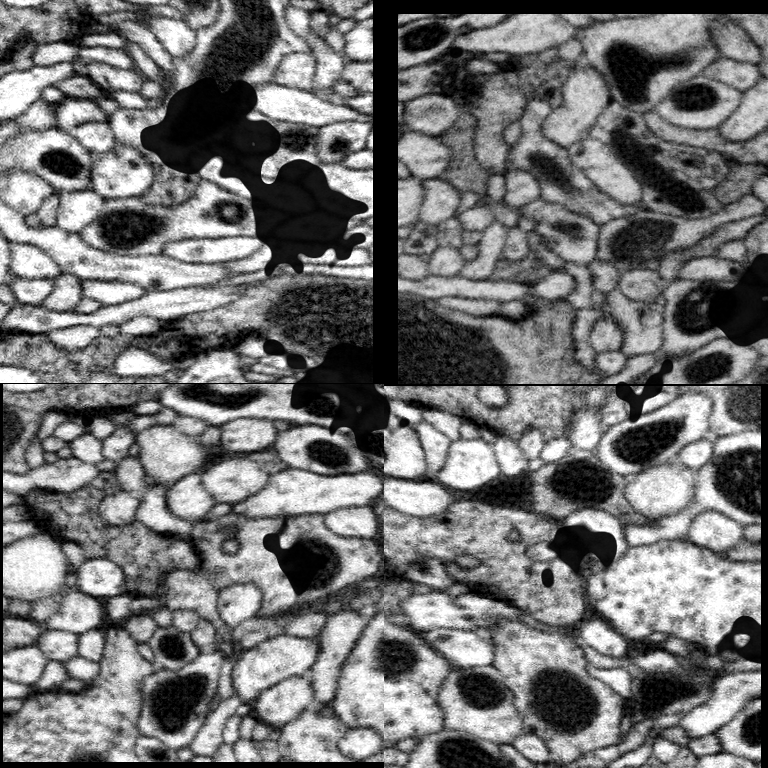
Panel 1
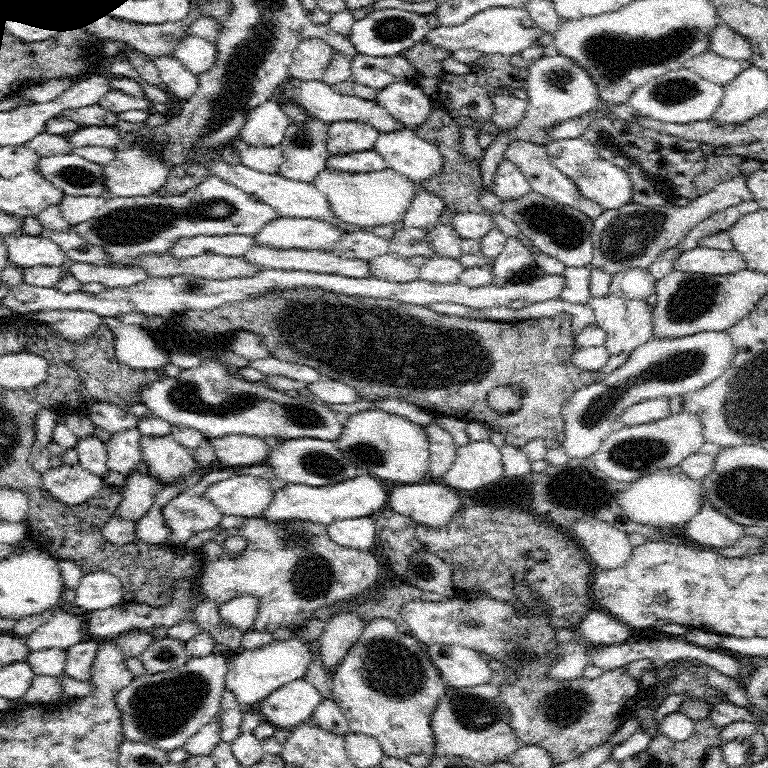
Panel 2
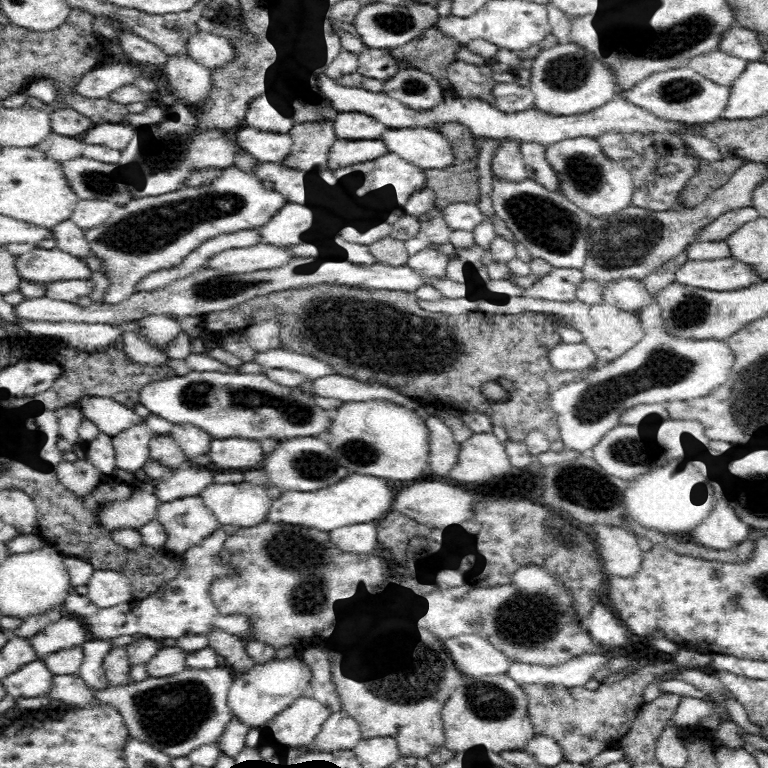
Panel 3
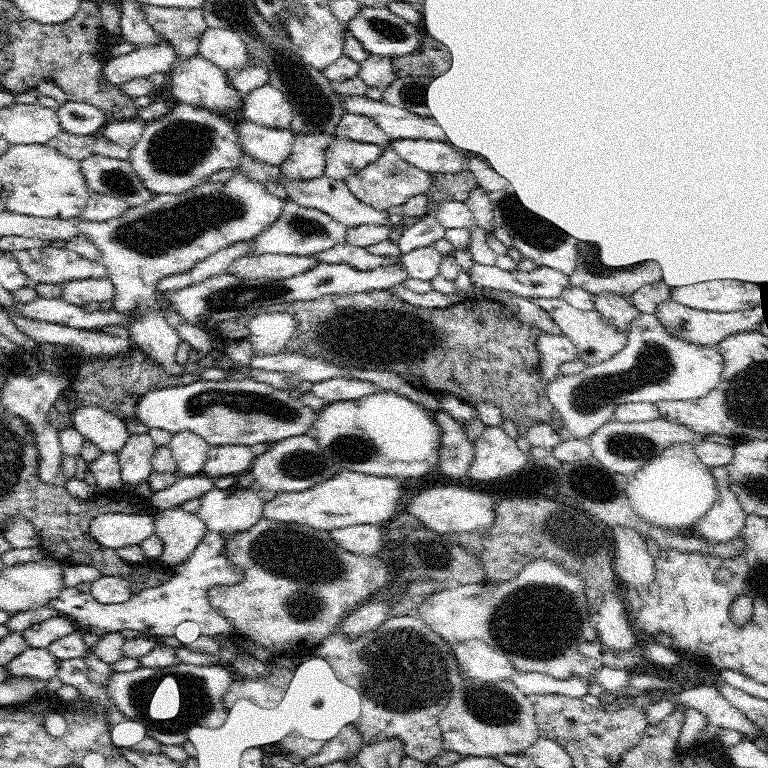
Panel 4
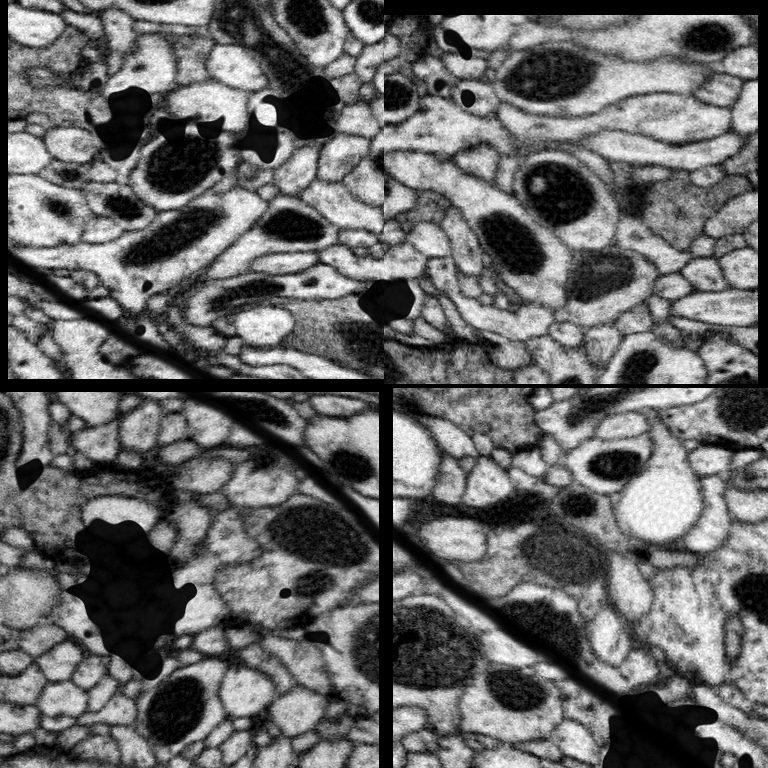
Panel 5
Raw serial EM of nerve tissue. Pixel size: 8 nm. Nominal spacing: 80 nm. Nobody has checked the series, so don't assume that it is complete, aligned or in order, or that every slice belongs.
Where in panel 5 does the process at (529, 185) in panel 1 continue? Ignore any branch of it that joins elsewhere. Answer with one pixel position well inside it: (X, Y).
(482, 160)

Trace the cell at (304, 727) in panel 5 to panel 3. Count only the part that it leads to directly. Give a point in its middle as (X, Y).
(299, 725)

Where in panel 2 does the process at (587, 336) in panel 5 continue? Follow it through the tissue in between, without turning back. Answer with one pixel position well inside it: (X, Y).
(630, 284)

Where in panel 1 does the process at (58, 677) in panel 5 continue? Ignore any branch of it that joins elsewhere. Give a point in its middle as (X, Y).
(80, 612)

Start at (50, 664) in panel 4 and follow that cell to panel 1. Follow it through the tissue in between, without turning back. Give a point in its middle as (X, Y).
(25, 665)

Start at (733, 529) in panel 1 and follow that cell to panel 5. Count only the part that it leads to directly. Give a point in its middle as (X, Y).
(710, 532)

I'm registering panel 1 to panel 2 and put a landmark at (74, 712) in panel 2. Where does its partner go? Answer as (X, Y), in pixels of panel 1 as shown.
(93, 699)

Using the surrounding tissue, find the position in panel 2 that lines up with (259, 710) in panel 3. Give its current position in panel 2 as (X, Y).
(253, 694)

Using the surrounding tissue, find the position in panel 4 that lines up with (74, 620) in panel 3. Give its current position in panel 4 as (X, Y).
(71, 615)

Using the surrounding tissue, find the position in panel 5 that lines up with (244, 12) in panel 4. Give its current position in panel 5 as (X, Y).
(250, 24)

